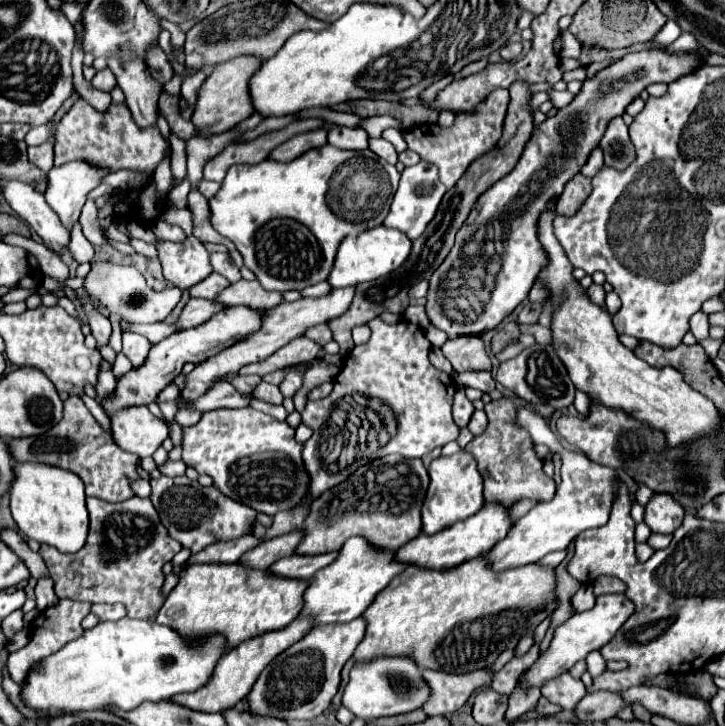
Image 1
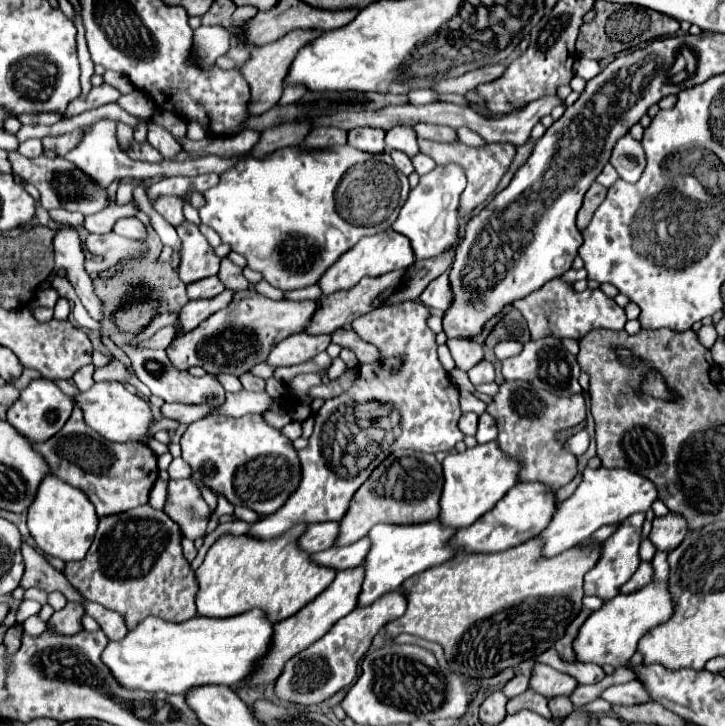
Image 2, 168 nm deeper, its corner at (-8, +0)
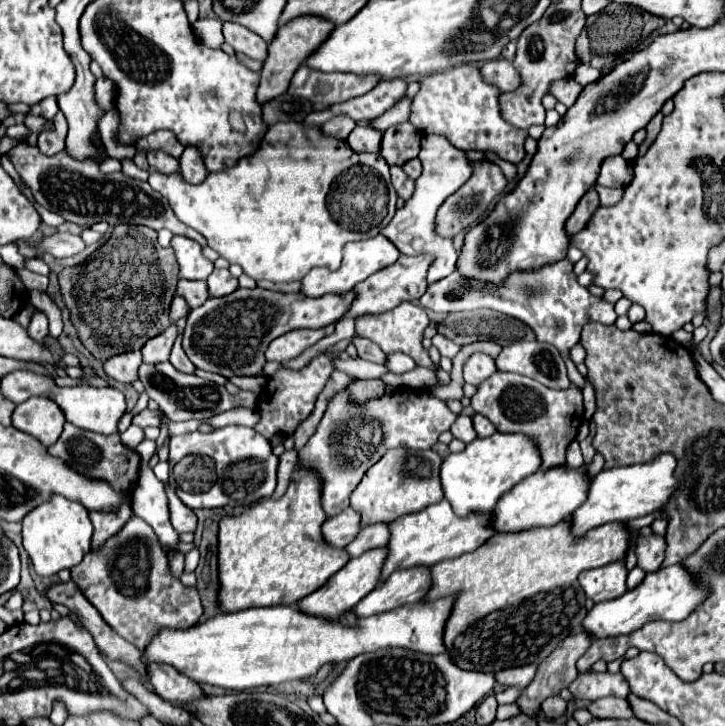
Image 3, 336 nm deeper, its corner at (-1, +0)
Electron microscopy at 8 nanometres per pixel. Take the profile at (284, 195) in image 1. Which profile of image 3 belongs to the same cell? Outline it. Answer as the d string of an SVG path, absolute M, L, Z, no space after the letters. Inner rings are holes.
M277 123L277 125L269 127L267 133L265 133L265 137L261 139L261 143L259 143L259 147L257 147L257 151L253 155L241 157L239 163L235 163L233 167L227 167L225 171L209 173L207 179L203 183L199 183L199 185L185 183L181 175L169 175L169 177L165 177L165 175L157 175L157 173L153 173L149 177L149 183L165 199L169 199L175 215L183 223L187 223L189 227L193 227L201 235L205 235L207 245L211 249L215 249L229 263L239 263L243 267L243 271L249 277L253 277L255 281L267 279L267 281L273 281L273 283L301 281L309 273L311 267L337 269L341 265L341 259L343 259L343 247L345 247L345 243L349 243L349 241L361 241L361 239L371 239L371 237L379 235L381 229L393 219L393 215L395 215L395 203L397 203L397 191L395 191L395 187L391 187L391 181L389 181L389 165L387 165L387 161L379 153L355 153L347 145L347 141L335 139L335 137L329 137L329 135L323 135L319 131L319 127L305 127L301 123Z

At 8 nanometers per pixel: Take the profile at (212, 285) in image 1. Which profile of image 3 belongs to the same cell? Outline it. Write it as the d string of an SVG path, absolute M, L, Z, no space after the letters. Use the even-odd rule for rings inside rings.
M181 279L177 283L177 295L181 295L191 309L195 309L195 307L203 305L209 299L207 283L205 281L187 281L187 279Z

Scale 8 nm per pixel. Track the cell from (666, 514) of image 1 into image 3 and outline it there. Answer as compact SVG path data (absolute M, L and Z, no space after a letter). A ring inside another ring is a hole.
M651 533L637 537L637 565L643 571L657 571L665 557L665 535Z

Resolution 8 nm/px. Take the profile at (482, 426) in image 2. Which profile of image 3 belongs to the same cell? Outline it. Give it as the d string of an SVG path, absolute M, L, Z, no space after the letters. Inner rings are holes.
M475 415L473 417L473 427L477 431L477 437L489 437L489 435L493 435L497 431L493 427L493 423L487 417L483 417L483 415Z

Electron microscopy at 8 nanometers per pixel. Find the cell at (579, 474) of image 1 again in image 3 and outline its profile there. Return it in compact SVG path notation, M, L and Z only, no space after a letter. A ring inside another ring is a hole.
M659 455L651 463L613 467L597 473L589 483L587 501L571 515L571 535L581 537L593 527L613 521L629 521L659 511L671 497L671 493L677 489L677 479L673 477L675 463L677 461L673 455Z

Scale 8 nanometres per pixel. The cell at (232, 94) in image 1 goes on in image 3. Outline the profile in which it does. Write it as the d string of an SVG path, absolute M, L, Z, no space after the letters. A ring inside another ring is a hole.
M299 17L281 27L275 35L275 39L269 43L269 53L267 59L263 61L261 69L261 81L257 87L257 101L265 105L269 99L275 99L287 91L289 79L297 71L297 67L329 37L329 33L335 29L333 23L321 19L321 17Z

